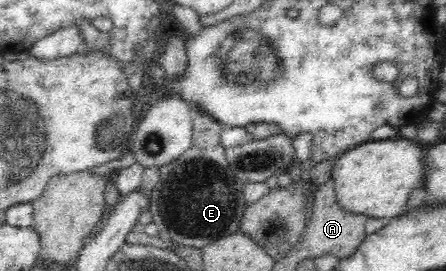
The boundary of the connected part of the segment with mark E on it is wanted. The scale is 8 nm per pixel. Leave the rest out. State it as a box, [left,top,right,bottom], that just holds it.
[150,106,249,249]

